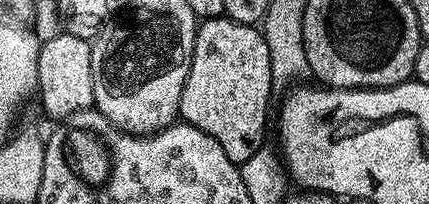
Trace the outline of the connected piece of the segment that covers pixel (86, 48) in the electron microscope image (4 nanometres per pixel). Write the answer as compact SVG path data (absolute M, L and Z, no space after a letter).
M69 32L57 35L57 39L49 39L39 46L39 58L37 59L37 79L39 88L37 90L37 101L43 104L43 109L51 117L56 117L56 122L66 122L75 113L84 113L86 109L92 108L95 103L93 95L93 55L91 54L91 41L78 38Z

